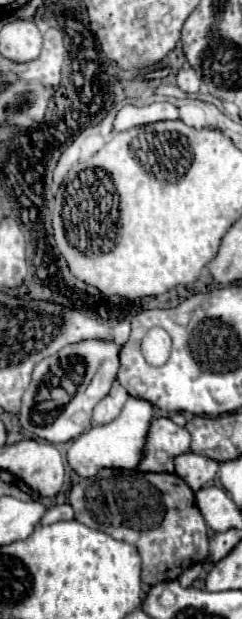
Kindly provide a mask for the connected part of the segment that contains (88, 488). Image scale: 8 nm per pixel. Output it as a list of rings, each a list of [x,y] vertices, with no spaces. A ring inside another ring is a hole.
[[[101,469],[95,477],[77,481],[69,491],[69,505],[75,511],[75,521],[105,531],[113,539],[131,543],[139,549],[143,559],[143,583],[157,585],[163,581],[173,581],[193,563],[207,557],[207,525],[201,511],[195,505],[191,487],[175,473],[135,473],[127,469]]]

